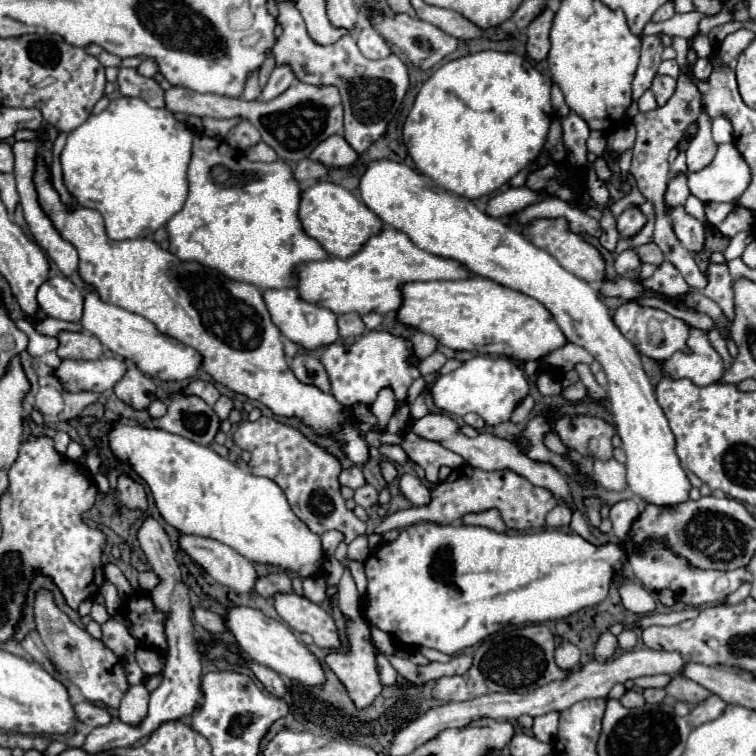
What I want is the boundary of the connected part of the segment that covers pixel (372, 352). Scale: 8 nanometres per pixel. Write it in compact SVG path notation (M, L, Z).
M372 330L366 332L358 342L336 342L324 348L322 364L332 382L330 392L340 404L348 408L356 402L372 404L384 386L390 386L396 394L396 400L404 402L408 386L414 382L414 378L420 376L418 368L414 368L408 360L410 354L412 354L410 340L392 336L388 332Z

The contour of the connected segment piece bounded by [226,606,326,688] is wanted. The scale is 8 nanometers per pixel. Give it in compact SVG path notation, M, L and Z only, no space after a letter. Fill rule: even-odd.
M236 606L228 610L226 618L226 628L236 636L238 646L258 664L264 664L278 672L284 678L298 680L300 684L312 688L312 686L322 686L326 682L326 674L318 662L318 658L292 634L292 630L274 618L264 616L256 608L246 608L246 606Z

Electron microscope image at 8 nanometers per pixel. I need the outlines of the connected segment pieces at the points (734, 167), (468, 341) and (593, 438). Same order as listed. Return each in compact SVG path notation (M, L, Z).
M728 142L718 146L714 160L706 168L688 174L688 188L698 200L734 202L748 188L750 178L748 164L744 164L736 146Z
M472 276L468 280L410 282L402 286L402 296L404 302L398 310L398 320L434 336L452 350L538 362L546 354L568 344L554 316L538 300L482 276Z
M576 414L572 416L560 416L554 420L552 430L556 436L582 456L592 456L598 460L610 460L612 458L612 434L614 428L596 416Z

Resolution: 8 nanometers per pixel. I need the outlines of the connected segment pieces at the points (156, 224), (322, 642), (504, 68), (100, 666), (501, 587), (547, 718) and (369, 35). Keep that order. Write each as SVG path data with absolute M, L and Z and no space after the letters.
M114 98L100 114L88 116L88 120L68 134L68 142L60 154L64 184L80 206L96 208L106 224L110 240L128 238L152 238L154 232L164 226L180 208L188 196L186 168L192 158L194 132L188 124L178 122L166 108L152 108L140 98Z
M294 592L276 594L274 602L282 620L296 632L308 632L318 648L342 648L342 642L338 640L338 628L332 616L322 606L312 604L308 598L300 598Z
M486 50L486 52L478 52L478 54L468 54L468 56L462 56L458 60L452 60L452 62L446 62L442 68L438 68L426 82L424 86L420 88L416 100L414 100L414 106L410 110L410 114L406 116L406 122L404 122L404 128L402 128L402 140L408 148L408 154L412 156L416 168L428 176L434 184L440 184L440 188L448 190L448 192L454 192L456 196L462 196L462 198L482 198L482 196L488 196L492 194L494 190L498 190L500 186L504 186L510 178L514 178L522 168L526 168L530 162L534 162L538 158L538 154L542 152L544 144L546 144L546 136L548 136L548 130L550 130L550 124L554 120L554 112L552 112L552 106L550 106L550 86L552 86L552 80L550 78L544 78L538 70L534 70L534 76L528 74L526 70L526 60L518 54L512 54L512 52L494 52L494 50Z
M38 590L34 596L34 620L40 638L48 650L54 668L82 692L90 702L100 702L106 708L118 708L122 696L130 688L122 658L118 658L102 640L92 638L84 628L76 626L56 604L50 590Z
M422 522L400 530L394 542L378 546L374 556L366 560L368 604L362 604L362 612L368 624L376 624L380 630L388 632L402 648L426 646L454 656L508 624L556 620L602 602L608 596L616 572L622 568L622 556L626 556L622 546L594 546L562 530L500 534L482 526Z
M548 712L544 716L536 716L534 726L532 726L534 736L540 742L554 742L556 732L558 732L558 718L560 718L560 712Z
M364 26L358 32L358 48L366 58L386 58L390 54L390 48L386 44L386 40L372 28L372 26Z

